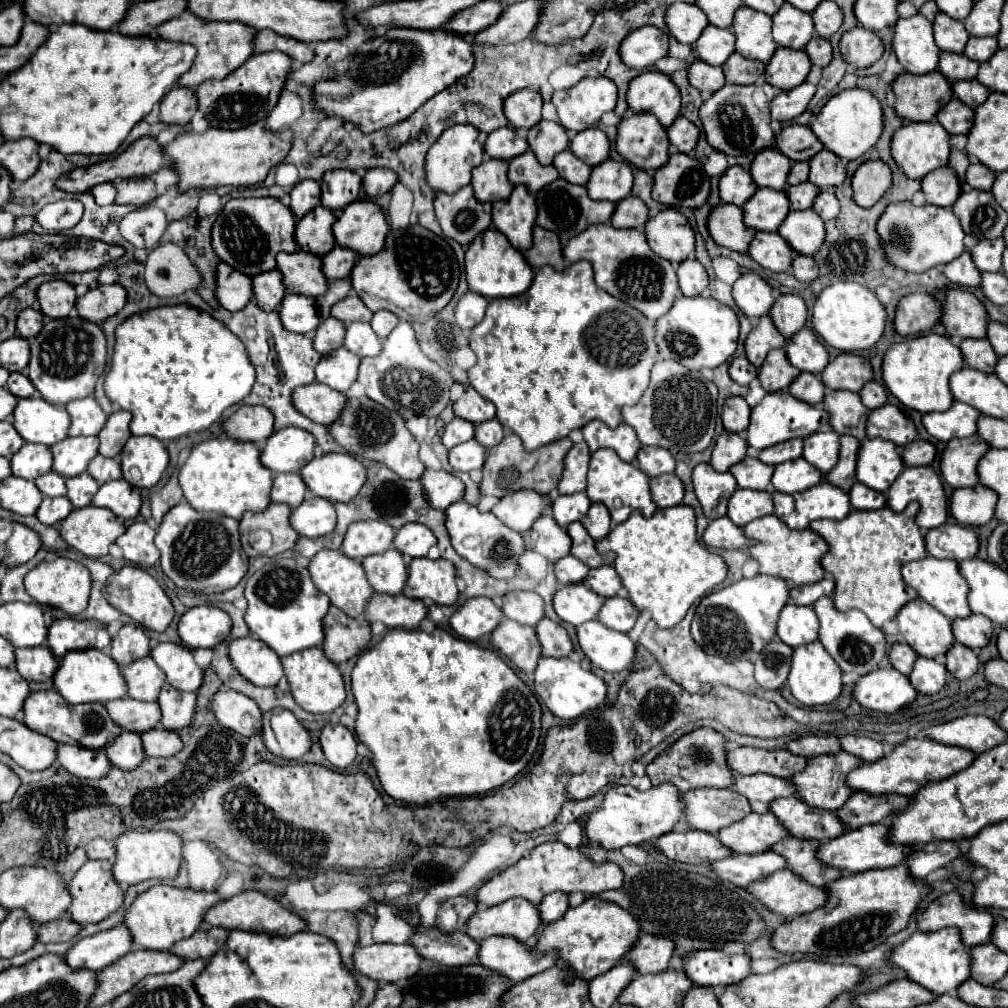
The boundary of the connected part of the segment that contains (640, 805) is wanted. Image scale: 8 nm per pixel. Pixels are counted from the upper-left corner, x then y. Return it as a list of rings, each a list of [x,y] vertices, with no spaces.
[[[631,785],[613,787],[605,793],[603,803],[595,809],[585,821],[585,835],[591,845],[601,845],[605,849],[621,849],[625,845],[649,843],[661,833],[669,833],[675,829],[681,819],[681,799],[679,791],[671,789],[671,785],[651,787],[647,791],[637,791]]]

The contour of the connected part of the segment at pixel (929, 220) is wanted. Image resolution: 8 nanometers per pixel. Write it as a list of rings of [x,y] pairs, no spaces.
[[[909,201],[893,203],[881,215],[881,221],[877,223],[877,233],[881,237],[889,263],[911,273],[923,273],[931,267],[943,267],[945,263],[957,259],[965,249],[965,233],[961,229],[959,219],[953,215],[949,207],[915,207]]]

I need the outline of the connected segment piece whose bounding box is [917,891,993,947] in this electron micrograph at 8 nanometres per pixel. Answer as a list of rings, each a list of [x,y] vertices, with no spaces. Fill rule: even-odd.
[[[949,891],[925,907],[925,911],[917,917],[917,927],[921,931],[957,927],[963,945],[973,947],[989,941],[989,929],[993,929],[993,915],[985,909],[965,905],[957,891]]]

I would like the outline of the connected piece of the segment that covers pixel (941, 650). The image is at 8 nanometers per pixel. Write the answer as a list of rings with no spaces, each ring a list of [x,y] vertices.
[[[923,599],[907,603],[895,617],[903,641],[919,653],[919,657],[945,655],[951,649],[955,637],[951,631],[951,621],[941,615],[935,607],[927,605]]]

